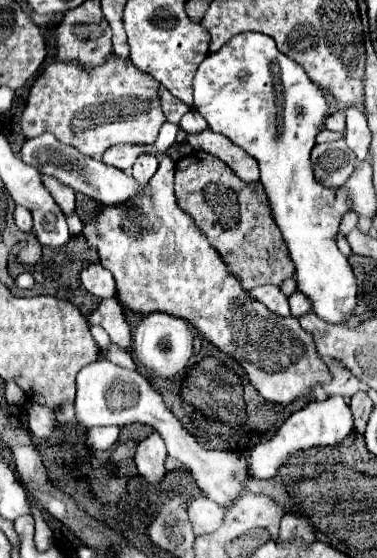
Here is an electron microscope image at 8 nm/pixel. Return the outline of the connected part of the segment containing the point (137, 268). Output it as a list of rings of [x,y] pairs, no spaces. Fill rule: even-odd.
[[[163,156],[147,190],[139,194],[133,204],[123,208],[101,208],[97,220],[85,224],[83,228],[83,236],[91,246],[97,248],[101,264],[113,274],[117,282],[119,302],[135,314],[165,312],[177,318],[185,318],[221,352],[233,356],[245,368],[257,392],[269,402],[289,404],[295,398],[307,394],[313,384],[323,384],[325,380],[329,382],[329,370],[317,356],[313,336],[309,336],[309,332],[299,326],[297,318],[283,318],[269,312],[261,302],[249,298],[237,278],[225,272],[221,256],[213,248],[209,248],[205,234],[201,234],[189,214],[181,212],[181,208],[177,206],[173,194],[173,172],[175,162],[169,156]]]

